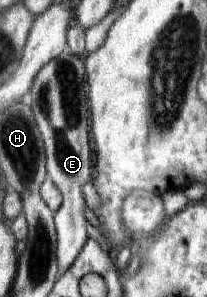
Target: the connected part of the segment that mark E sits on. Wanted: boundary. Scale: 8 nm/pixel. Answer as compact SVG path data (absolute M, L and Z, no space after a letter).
M66 48L56 60L46 64L34 78L27 102L45 148L45 178L56 184L63 199L60 209L54 213L60 276L74 264L89 238L86 232L88 222L84 216L84 208L87 206L82 186L92 181L94 152L91 139L91 107L83 57L73 56Z

